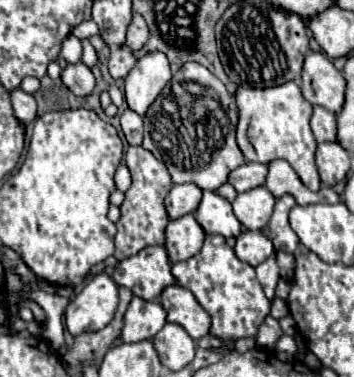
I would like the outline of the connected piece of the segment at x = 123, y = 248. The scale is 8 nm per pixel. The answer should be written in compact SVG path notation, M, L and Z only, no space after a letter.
M128 146L124 158L126 158L126 166L132 174L132 186L126 192L126 200L120 206L122 216L116 222L116 228L118 228L116 252L114 252L116 260L134 256L146 246L164 244L164 228L170 220L164 210L164 198L172 188L172 180L170 180L166 166L162 162L158 162L150 150L144 150L144 146Z

